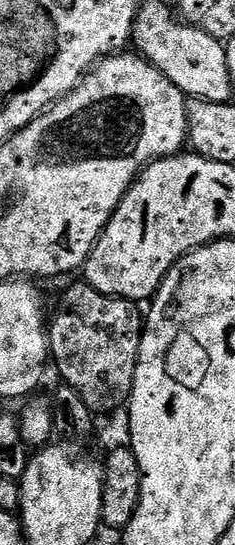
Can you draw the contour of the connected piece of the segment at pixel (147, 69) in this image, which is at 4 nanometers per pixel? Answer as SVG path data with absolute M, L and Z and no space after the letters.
M134 53L111 56L106 59L107 63L102 63L98 67L105 78L109 78L109 94L113 96L123 96L129 100L137 102L137 108L133 114L137 118L151 118L151 124L145 124L145 138L143 146L139 148L139 163L146 166L149 163L149 156L156 160L174 156L180 153L182 144L187 138L187 111L185 109L184 95L179 93L179 89L172 82L167 81L167 77L155 66L152 66L146 58L136 56Z

